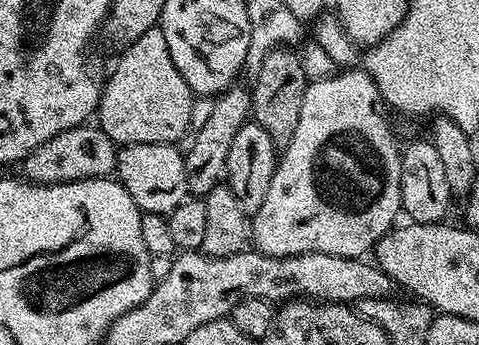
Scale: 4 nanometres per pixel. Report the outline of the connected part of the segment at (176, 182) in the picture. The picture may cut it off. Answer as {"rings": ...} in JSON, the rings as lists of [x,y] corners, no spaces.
{"rings":[[[124,144],[118,148],[116,179],[128,190],[132,202],[143,213],[169,214],[187,199],[186,158],[181,147],[172,144]]]}

